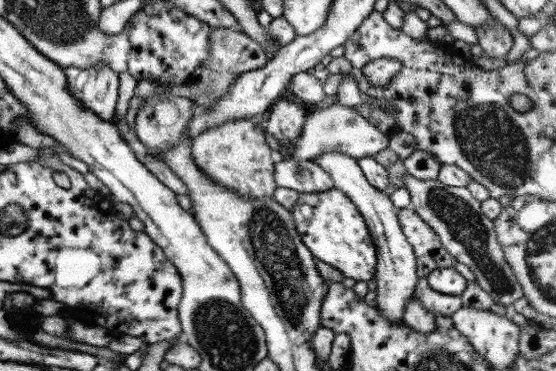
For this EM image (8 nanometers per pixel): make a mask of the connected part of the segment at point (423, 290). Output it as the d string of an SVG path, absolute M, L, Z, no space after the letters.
M419 278L414 289L415 296L419 298L419 302L429 308L430 313L434 315L441 314L445 317L452 317L462 306L462 295L443 295L437 291L433 291L429 287L428 279Z

